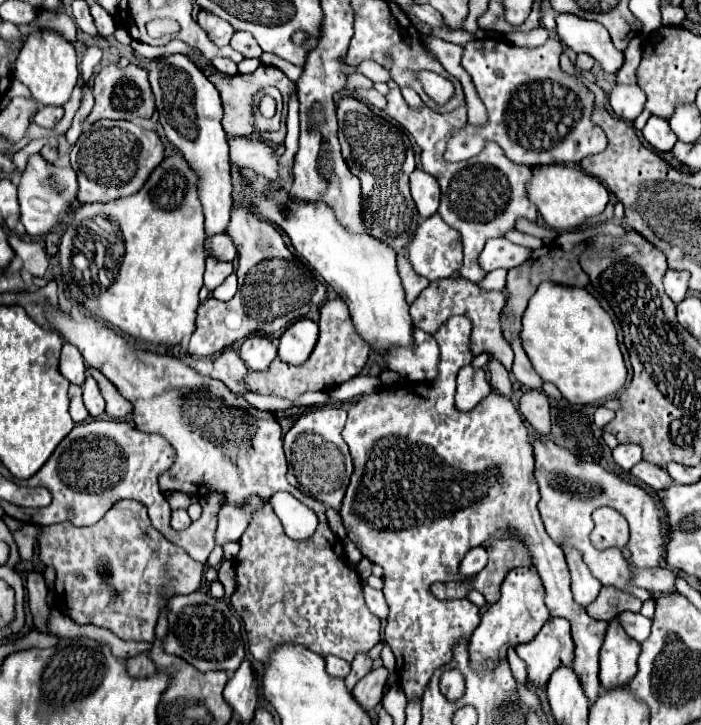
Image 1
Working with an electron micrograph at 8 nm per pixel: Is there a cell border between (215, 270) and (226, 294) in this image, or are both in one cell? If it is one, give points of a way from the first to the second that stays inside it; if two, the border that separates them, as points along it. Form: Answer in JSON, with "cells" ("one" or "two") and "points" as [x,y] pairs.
{"cells":"two","points":[[211,293],[230,274],[235,273]]}

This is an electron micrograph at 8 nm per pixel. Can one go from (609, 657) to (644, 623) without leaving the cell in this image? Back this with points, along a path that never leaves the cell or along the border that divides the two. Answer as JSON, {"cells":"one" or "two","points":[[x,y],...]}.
{"cells":"two","points":[[616,619],[625,627],[628,636],[641,643]]}

